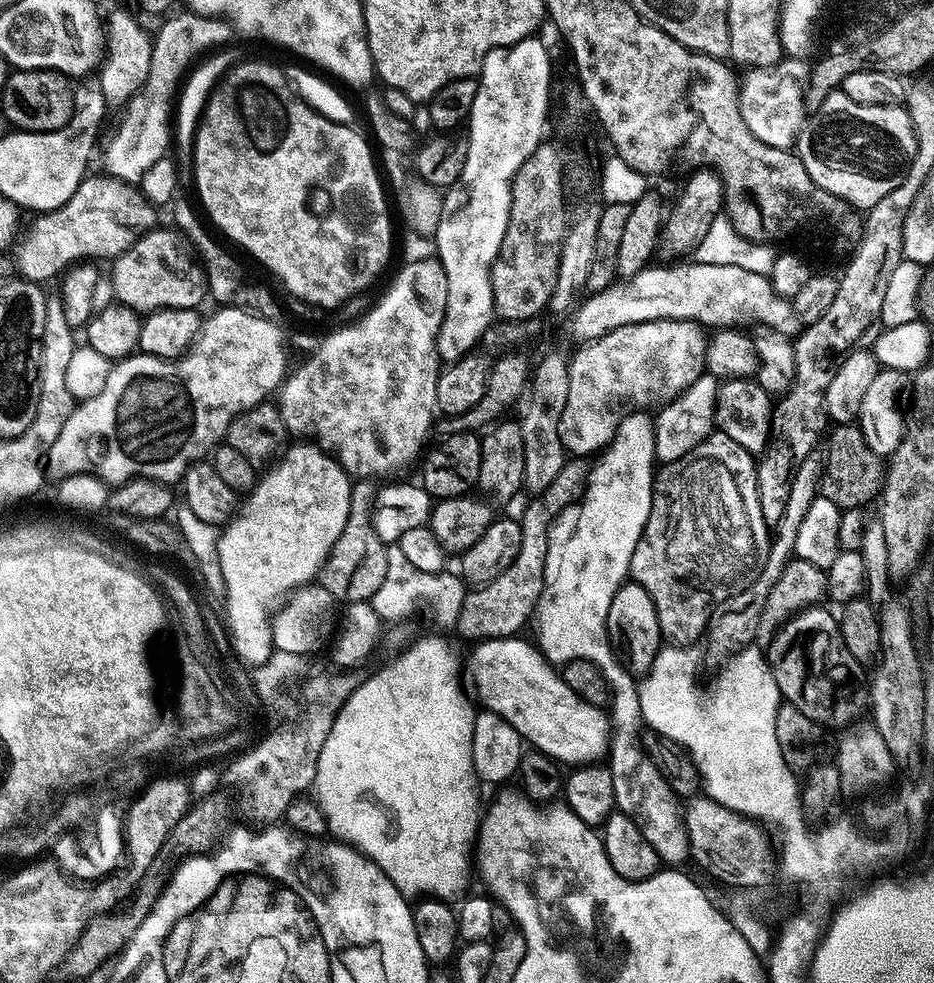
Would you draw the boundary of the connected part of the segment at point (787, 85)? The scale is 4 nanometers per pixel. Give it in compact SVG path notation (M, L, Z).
M785 57L774 66L745 71L740 82L739 108L747 128L759 141L775 148L791 149L808 118L804 92L810 78L811 65L801 58Z

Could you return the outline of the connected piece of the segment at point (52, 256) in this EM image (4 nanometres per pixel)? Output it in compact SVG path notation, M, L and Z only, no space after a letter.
M88 174L74 190L73 197L68 202L58 206L52 212L46 212L35 217L36 221L29 226L28 233L26 233L27 228L23 233L23 236L25 235L24 241L22 241L22 236L19 243L15 245L14 263L23 279L32 280L41 286L47 285L47 280L54 278L56 280L69 269L72 263L81 258L97 256L98 259L108 262L117 256L121 256L136 241L137 236L143 236L144 233L157 227L156 212L158 212L157 205L149 201L137 185L119 180L117 176Z

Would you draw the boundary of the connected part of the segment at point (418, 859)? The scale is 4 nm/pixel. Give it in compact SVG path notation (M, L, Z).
M424 636L421 640L420 637L413 639L399 656L387 662L389 664L385 668L378 669L373 676L369 675L363 684L356 687L354 694L350 694L350 698L344 703L340 713L336 715L334 726L318 754L318 764L310 792L317 807L324 815L328 832L336 835L333 837L339 843L348 844L351 848L359 850L366 858L370 858L379 866L382 874L386 874L386 878L390 878L390 882L398 886L398 890L404 897L416 896L415 898L456 902L469 891L468 868L470 872L470 857L474 852L476 830L480 826L482 815L482 803L480 804L480 796L476 793L478 777L475 772L473 755L474 722L477 709L472 708L473 701L462 679L462 656L460 660L459 654L452 649L450 641L443 640L440 636Z

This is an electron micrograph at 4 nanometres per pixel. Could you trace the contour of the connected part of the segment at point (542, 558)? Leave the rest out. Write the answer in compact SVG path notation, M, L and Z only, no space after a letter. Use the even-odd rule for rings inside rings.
M584 458L565 459L562 470L554 477L550 486L542 489L524 508L522 515L522 546L506 571L498 573L486 584L465 591L461 610L455 624L455 631L460 631L471 642L481 640L503 640L517 635L524 623L533 619L536 603L542 594L544 585L544 567L550 555L548 549L548 523L555 518L556 512L567 504L575 505L584 495L584 486L588 483L590 464Z

